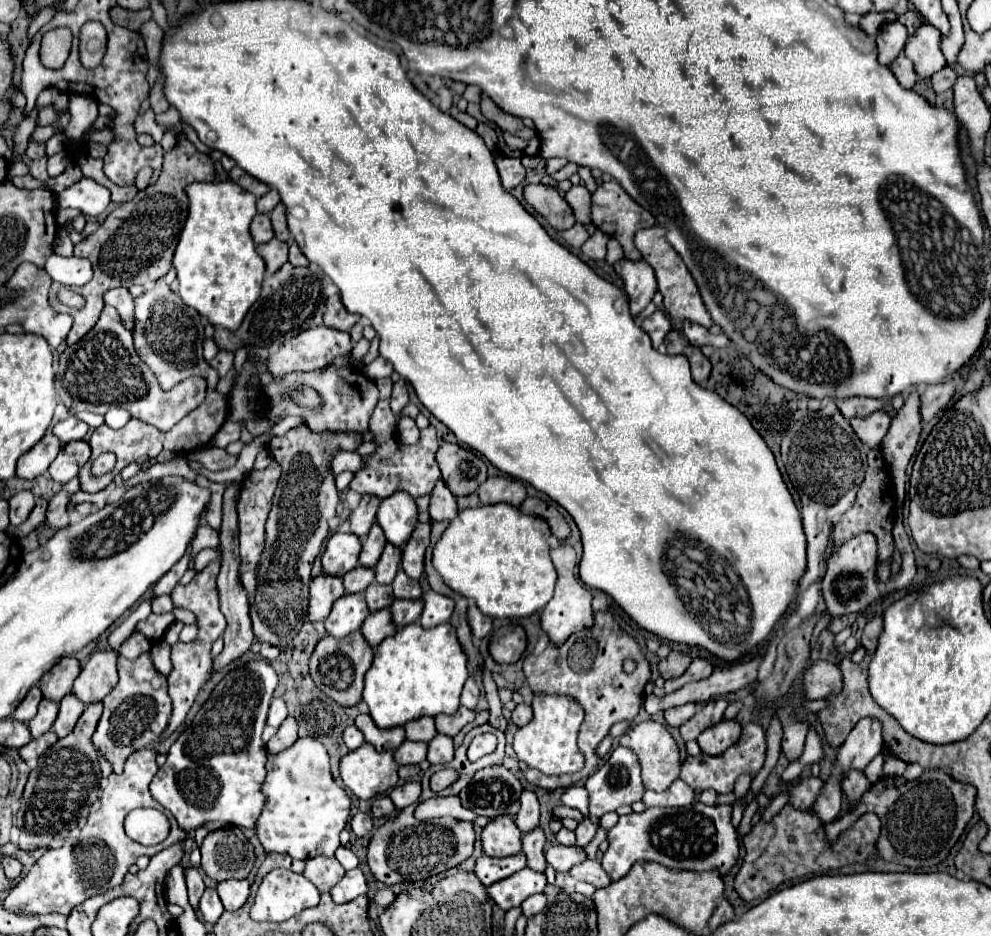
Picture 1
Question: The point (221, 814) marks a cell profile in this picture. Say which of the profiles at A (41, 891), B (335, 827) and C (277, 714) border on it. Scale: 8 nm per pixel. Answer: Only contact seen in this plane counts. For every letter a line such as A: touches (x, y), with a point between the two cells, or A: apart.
A: touches (149, 789)
B: touches (261, 790)
C: touches (268, 710)

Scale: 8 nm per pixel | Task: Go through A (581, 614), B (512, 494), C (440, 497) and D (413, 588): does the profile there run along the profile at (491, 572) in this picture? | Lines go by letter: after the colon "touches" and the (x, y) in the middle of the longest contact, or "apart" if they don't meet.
A: touches (556, 580)
B: touches (500, 502)
C: touches (456, 516)
D: apart

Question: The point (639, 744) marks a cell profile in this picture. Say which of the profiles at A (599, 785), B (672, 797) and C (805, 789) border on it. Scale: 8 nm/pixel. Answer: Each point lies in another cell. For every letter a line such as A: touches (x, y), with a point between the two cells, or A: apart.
A: touches (638, 763)
B: touches (662, 790)
C: apart

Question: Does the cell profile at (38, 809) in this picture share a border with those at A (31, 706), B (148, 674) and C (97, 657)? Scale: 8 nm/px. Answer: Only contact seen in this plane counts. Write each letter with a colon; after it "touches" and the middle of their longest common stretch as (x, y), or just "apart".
A: apart
B: touches (95, 730)
C: touches (94, 702)

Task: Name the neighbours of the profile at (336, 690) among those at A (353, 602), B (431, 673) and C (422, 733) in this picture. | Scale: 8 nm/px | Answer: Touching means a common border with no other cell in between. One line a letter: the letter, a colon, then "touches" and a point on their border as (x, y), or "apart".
A: touches (342, 636)
B: touches (365, 675)
C: apart

